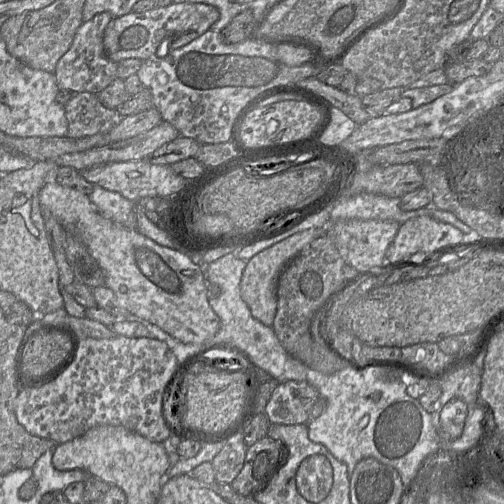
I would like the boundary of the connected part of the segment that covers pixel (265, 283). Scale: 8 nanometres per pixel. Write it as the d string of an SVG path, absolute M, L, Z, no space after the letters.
M312 228L296 233L253 256L246 264L240 281L241 298L252 316L262 324L272 327L277 309L278 279L288 262L306 245L326 233L326 228Z

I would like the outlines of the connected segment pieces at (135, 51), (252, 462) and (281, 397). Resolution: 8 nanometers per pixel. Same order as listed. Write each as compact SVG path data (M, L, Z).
M171 3L166 7L113 18L104 32L104 48L114 62L128 58L145 61L151 58L164 58L172 51L181 48L201 36L219 19L216 7L203 3Z
M268 435L248 447L244 465L231 483L243 496L263 490L285 462L285 447Z
M306 381L281 382L273 391L264 413L271 424L307 424L318 397L317 390Z

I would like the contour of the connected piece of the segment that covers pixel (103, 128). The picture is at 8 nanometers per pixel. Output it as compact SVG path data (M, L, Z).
M89 92L75 94L63 108L68 122L67 136L71 138L106 133L123 119L116 109L106 108L97 95Z

